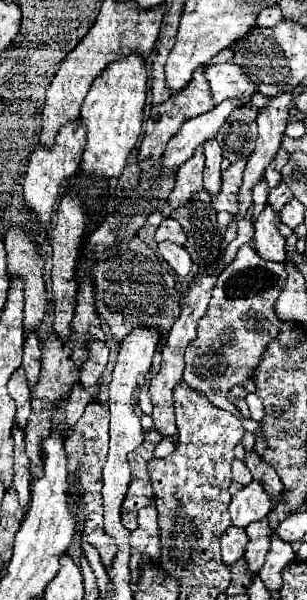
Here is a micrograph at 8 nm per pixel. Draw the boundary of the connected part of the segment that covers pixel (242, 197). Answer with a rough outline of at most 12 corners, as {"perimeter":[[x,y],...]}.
{"perimeter":[[291,93],[271,99],[257,115],[259,137],[239,189],[223,243],[237,237],[237,223],[253,205],[253,187],[279,151],[287,127]]}

